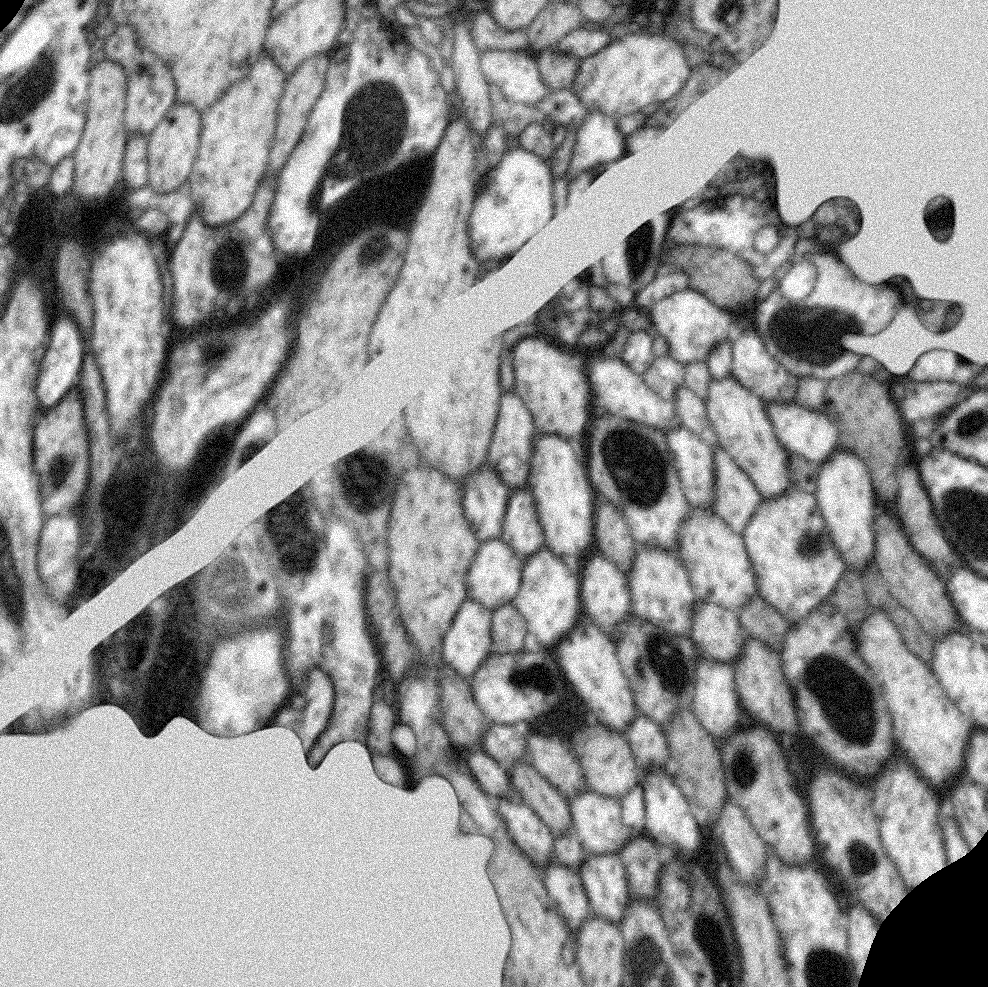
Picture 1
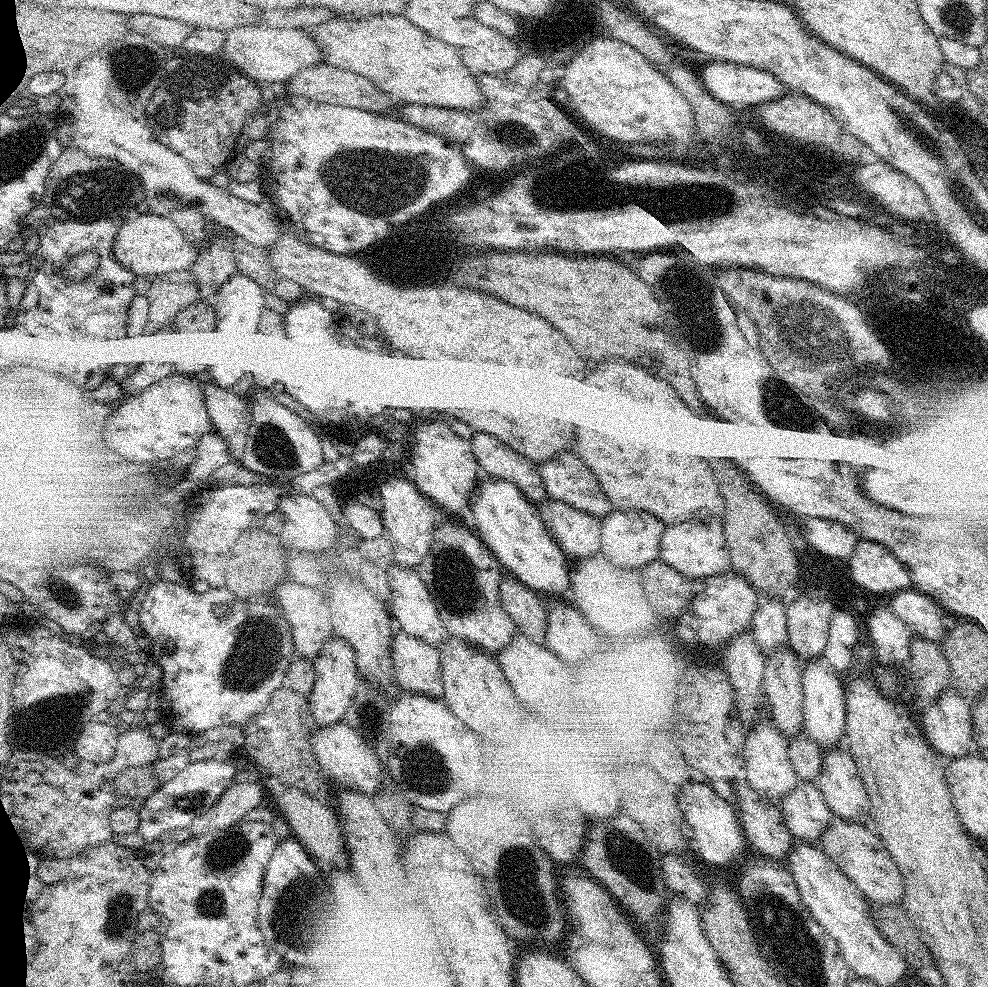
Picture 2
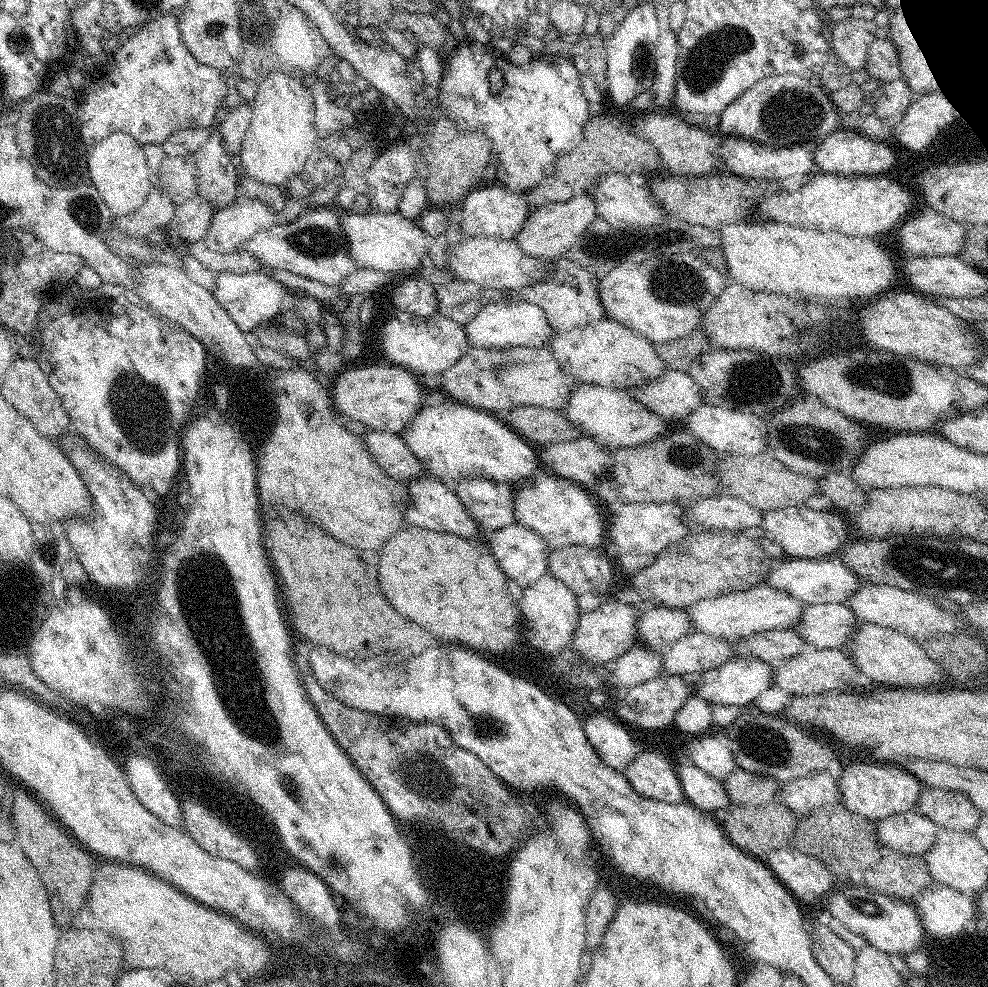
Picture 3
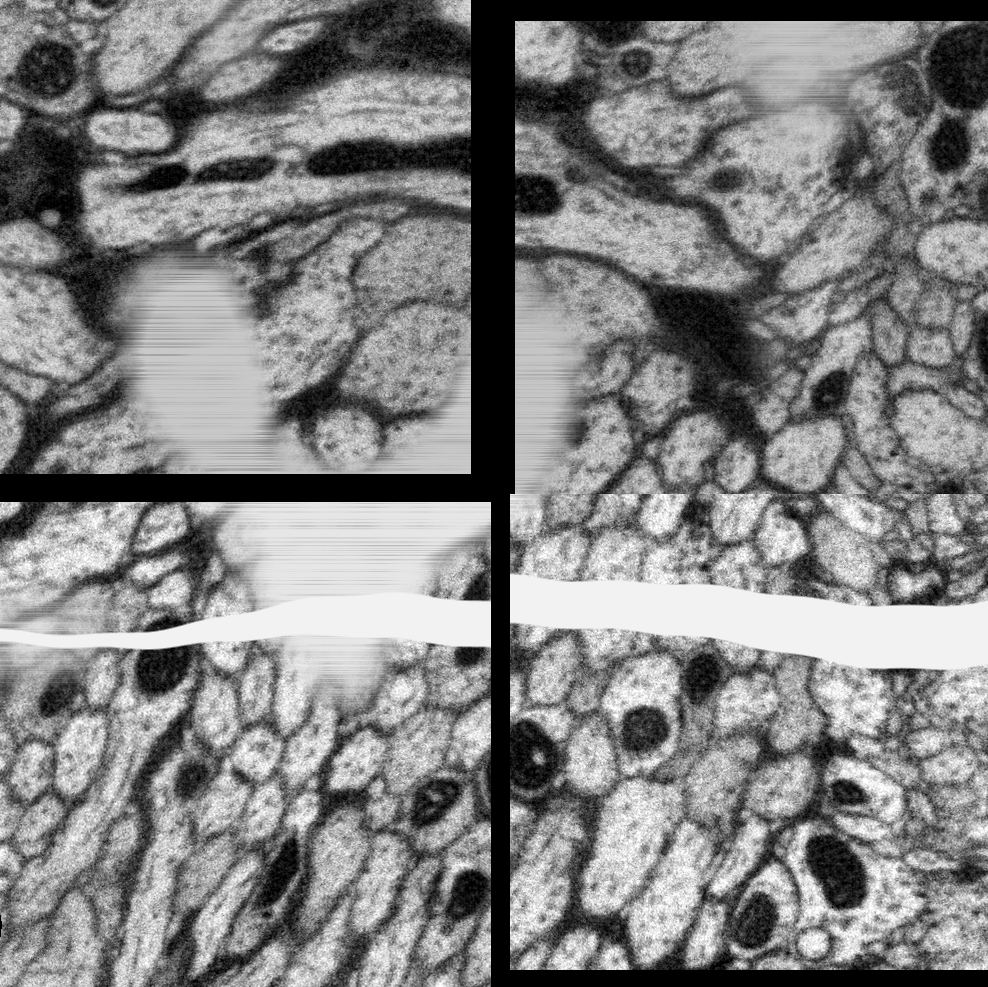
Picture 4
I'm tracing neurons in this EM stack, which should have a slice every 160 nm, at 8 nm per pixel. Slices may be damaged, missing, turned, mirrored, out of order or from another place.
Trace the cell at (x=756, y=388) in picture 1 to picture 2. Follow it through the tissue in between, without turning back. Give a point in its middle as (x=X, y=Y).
(x=306, y=609)

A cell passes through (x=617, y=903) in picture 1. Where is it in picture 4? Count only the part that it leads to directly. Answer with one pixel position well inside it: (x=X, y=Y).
(x=258, y=750)

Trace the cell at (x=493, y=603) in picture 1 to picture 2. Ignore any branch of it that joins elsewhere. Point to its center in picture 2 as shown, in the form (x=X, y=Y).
(x=631, y=540)

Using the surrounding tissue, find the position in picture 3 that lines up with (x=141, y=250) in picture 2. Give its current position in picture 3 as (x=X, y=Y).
(x=128, y=173)

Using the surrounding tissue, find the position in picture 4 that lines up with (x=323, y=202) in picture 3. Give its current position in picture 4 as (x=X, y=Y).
(x=848, y=439)

